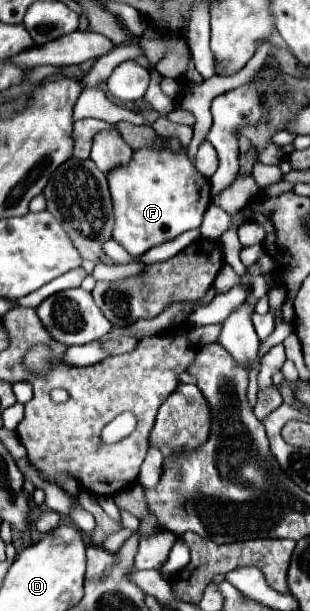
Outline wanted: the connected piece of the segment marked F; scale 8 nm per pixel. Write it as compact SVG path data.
M155 137L151 147L133 151L129 163L121 163L107 173L107 181L113 199L113 239L133 257L179 233L197 229L211 203L209 179L195 169L183 145L171 149L165 137Z

